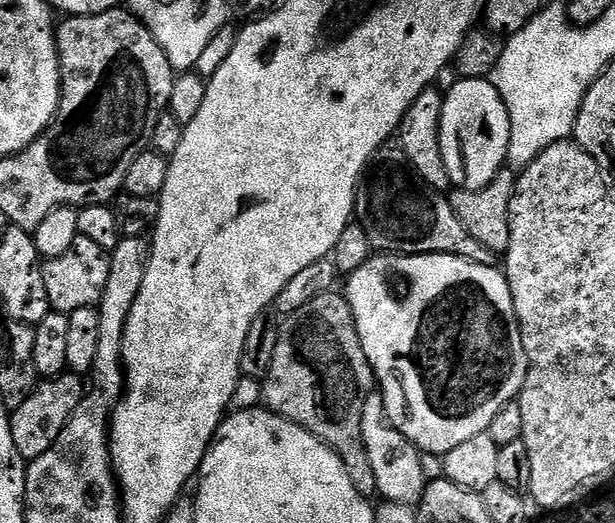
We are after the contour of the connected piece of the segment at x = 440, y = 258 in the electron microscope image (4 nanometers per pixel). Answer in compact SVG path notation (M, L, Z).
M422 253L416 257L375 255L346 278L345 296L355 316L361 347L375 373L377 389L382 396L383 406L387 408L387 419L424 453L442 455L453 451L453 447L459 446L460 443L465 443L465 439L473 439L473 435L486 433L487 428L493 423L493 415L497 415L501 407L512 404L523 390L527 374L527 356L525 347L521 343L521 331L517 323L509 283L506 276L500 270L498 273L497 270L495 265L478 265L444 253Z

